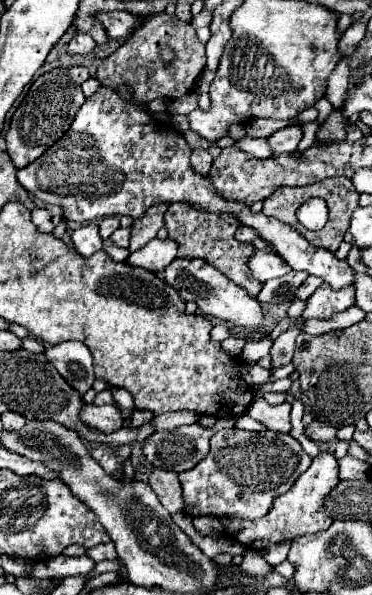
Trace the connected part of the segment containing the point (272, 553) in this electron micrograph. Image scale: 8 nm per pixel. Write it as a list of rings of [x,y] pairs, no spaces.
[[[281,542],[281,544],[273,544],[265,550],[265,558],[269,560],[269,564],[277,566],[281,564],[285,558],[287,558],[287,552],[289,552],[289,542]]]

